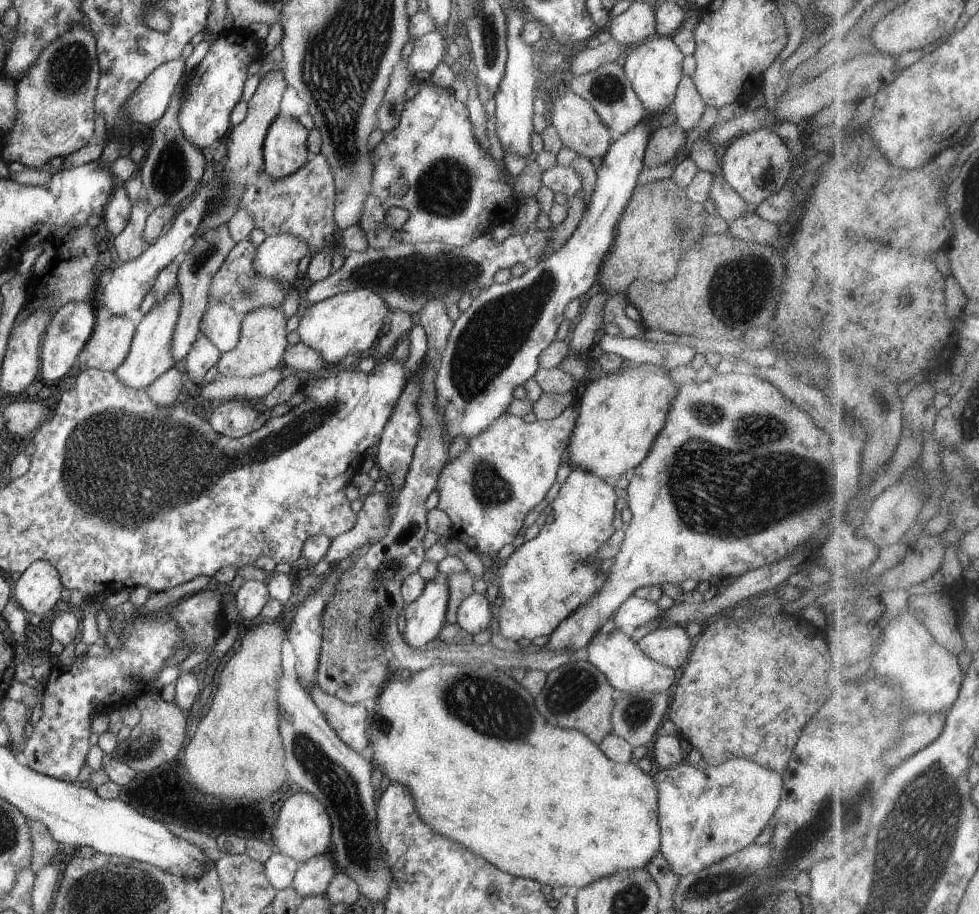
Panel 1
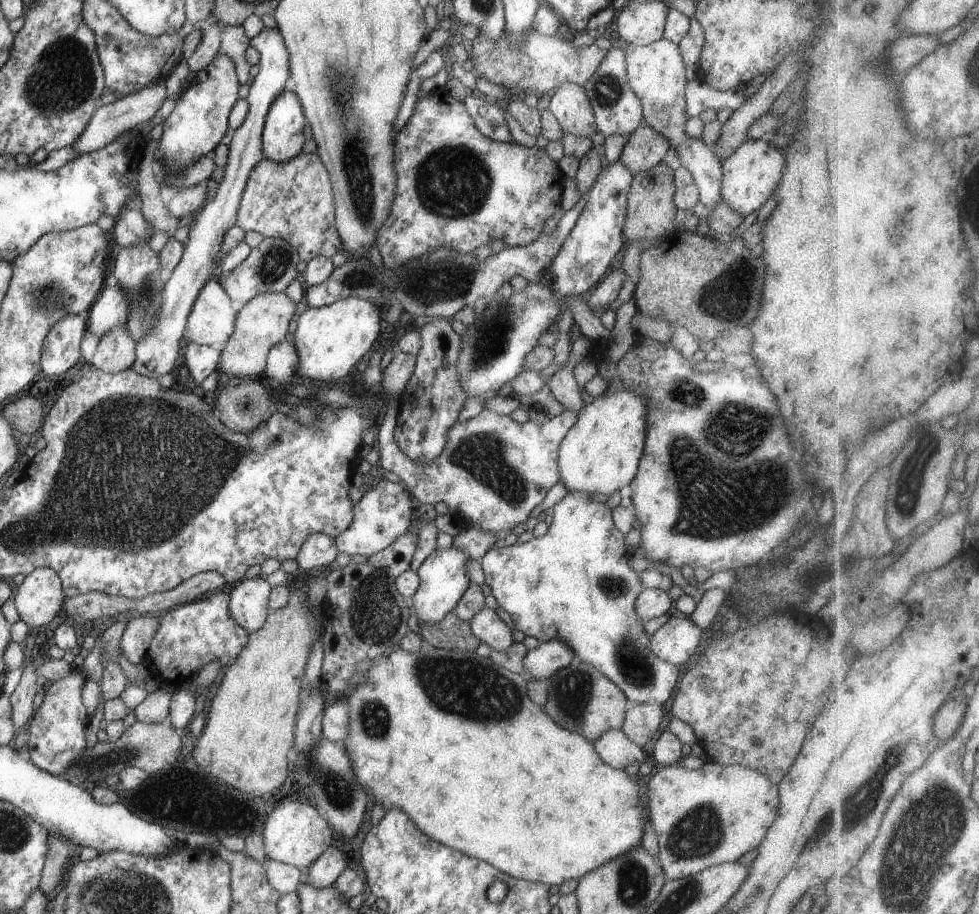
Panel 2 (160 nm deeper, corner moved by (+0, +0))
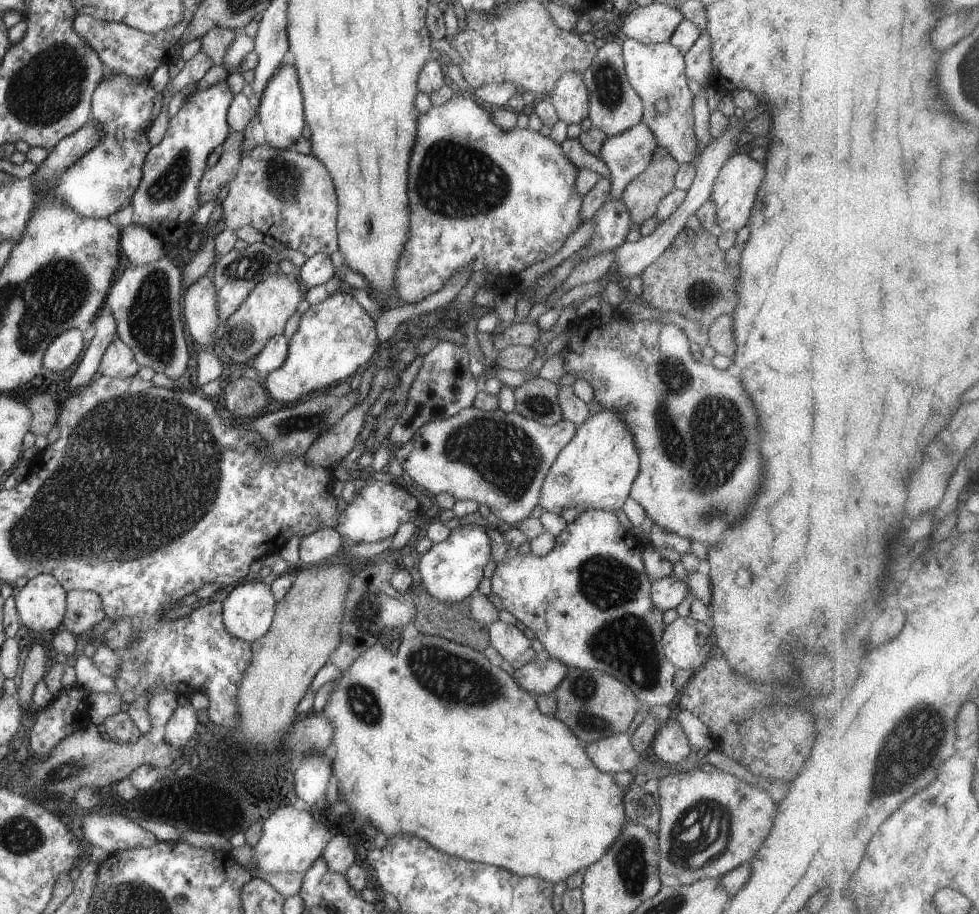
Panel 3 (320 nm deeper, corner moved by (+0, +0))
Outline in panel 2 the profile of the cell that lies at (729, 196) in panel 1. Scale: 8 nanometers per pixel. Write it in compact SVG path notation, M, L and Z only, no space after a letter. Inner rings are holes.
M662 38L649 45L638 44L622 44L623 51L625 52L627 64L627 81L634 94L640 99L643 108L644 124L653 128L656 132L662 134L666 140L669 140L672 150L675 155L680 159L681 166L690 171L693 176L694 183L699 192L699 201L714 208L721 200L721 178L722 178L722 161L715 156L702 139L691 137L686 130L686 123L690 120L686 108L686 95L685 88L688 78L686 78L686 64L684 62L679 45L667 41Z

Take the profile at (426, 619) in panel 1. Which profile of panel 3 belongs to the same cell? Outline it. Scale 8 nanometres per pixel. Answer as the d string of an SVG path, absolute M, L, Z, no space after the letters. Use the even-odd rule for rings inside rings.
M470 523L454 528L446 540L437 544L434 543L426 554L419 557L418 572L420 572L421 583L423 584L423 588L435 600L440 600L440 602L444 602L444 600L458 602L469 597L478 588L478 584L484 578L484 568L486 568L486 564L492 559L491 539L488 536L486 527L488 527L487 524Z

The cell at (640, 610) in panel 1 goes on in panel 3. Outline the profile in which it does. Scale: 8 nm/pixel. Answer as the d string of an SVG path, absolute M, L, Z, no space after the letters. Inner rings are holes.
M674 574L651 582L652 602L664 612L676 608L690 593L687 581L679 580Z

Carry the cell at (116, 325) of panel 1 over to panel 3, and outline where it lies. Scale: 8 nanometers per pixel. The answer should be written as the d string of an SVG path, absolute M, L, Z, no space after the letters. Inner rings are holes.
M114 337L114 342L110 343L101 358L98 374L123 379L136 375L139 367L133 350L119 338Z

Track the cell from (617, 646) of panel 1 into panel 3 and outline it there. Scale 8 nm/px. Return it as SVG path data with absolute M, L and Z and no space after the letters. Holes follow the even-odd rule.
M585 510L583 511L572 524L567 524L566 529L555 538L554 548L543 557L534 556L531 552L526 556L508 556L497 565L491 582L492 593L500 596L506 611L513 614L517 620L520 620L526 628L530 628L534 632L536 638L544 644L544 652L550 659L557 660L565 664L568 669L578 668L584 671L600 671L623 682L637 696L643 704L648 706L656 706L656 704L669 705L674 701L676 695L679 694L674 687L674 676L676 673L675 666L666 658L661 640L665 629L664 611L656 608L651 597L651 580L647 575L643 558L642 550L645 548L639 538L634 535L631 530L625 529L614 513L607 513L601 510Z

